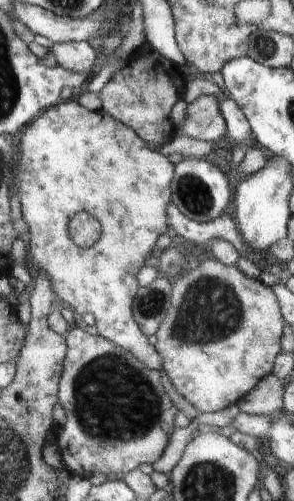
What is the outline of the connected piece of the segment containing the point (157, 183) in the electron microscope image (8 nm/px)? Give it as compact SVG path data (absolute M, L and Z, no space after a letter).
M69 99L54 105L54 108L48 109L46 113L42 113L32 124L29 129L20 135L17 140L18 149L18 178L16 179L16 190L20 191L20 218L24 221L24 225L28 225L28 260L33 265L33 270L44 270L53 283L53 291L56 294L57 302L64 304L68 311L78 311L78 313L91 314L96 320L98 334L101 337L113 342L126 352L132 353L133 357L147 369L153 371L162 371L162 359L146 336L140 330L140 327L133 319L133 307L139 283L137 282L137 274L141 267L147 263L148 255L156 250L156 239L159 235L169 233L170 227L167 225L165 208L171 202L170 181L173 179L173 167L166 155L162 155L153 147L146 146L136 133L130 127L126 127L124 122L117 121L103 110L88 111L82 107L76 100Z

